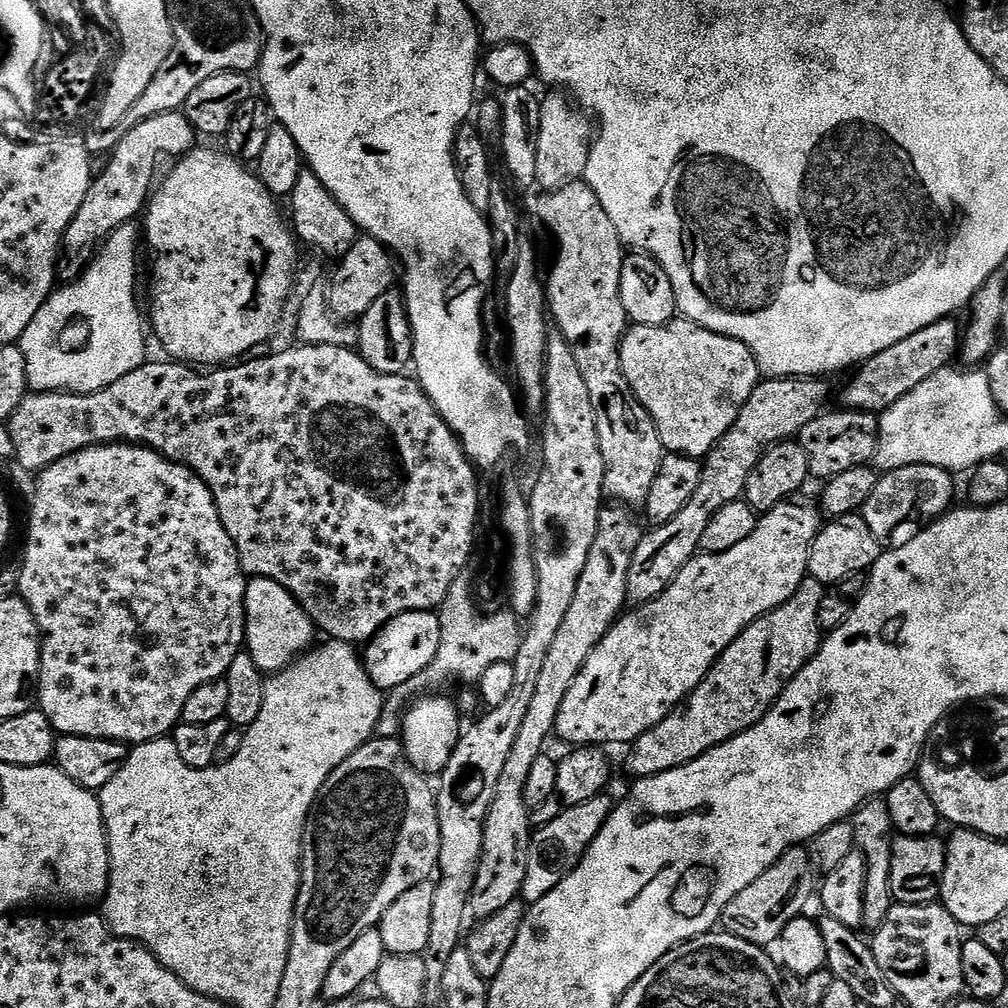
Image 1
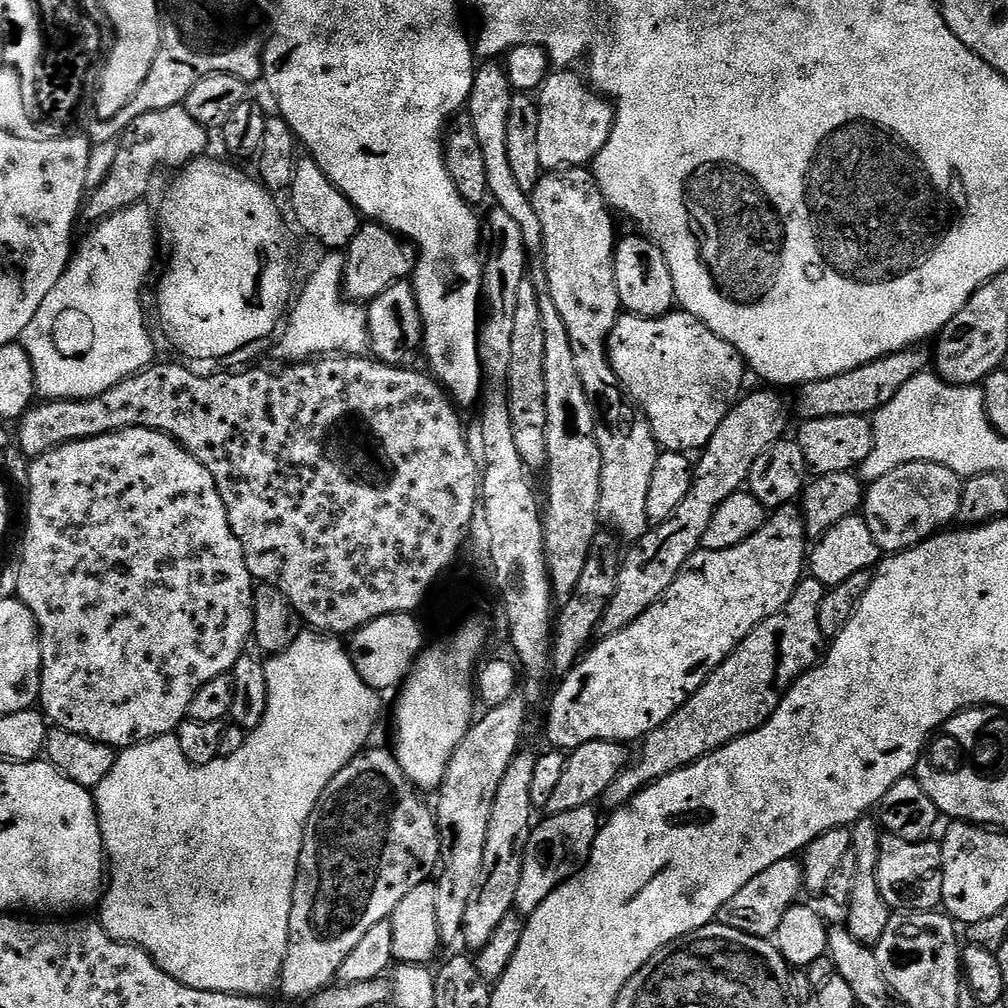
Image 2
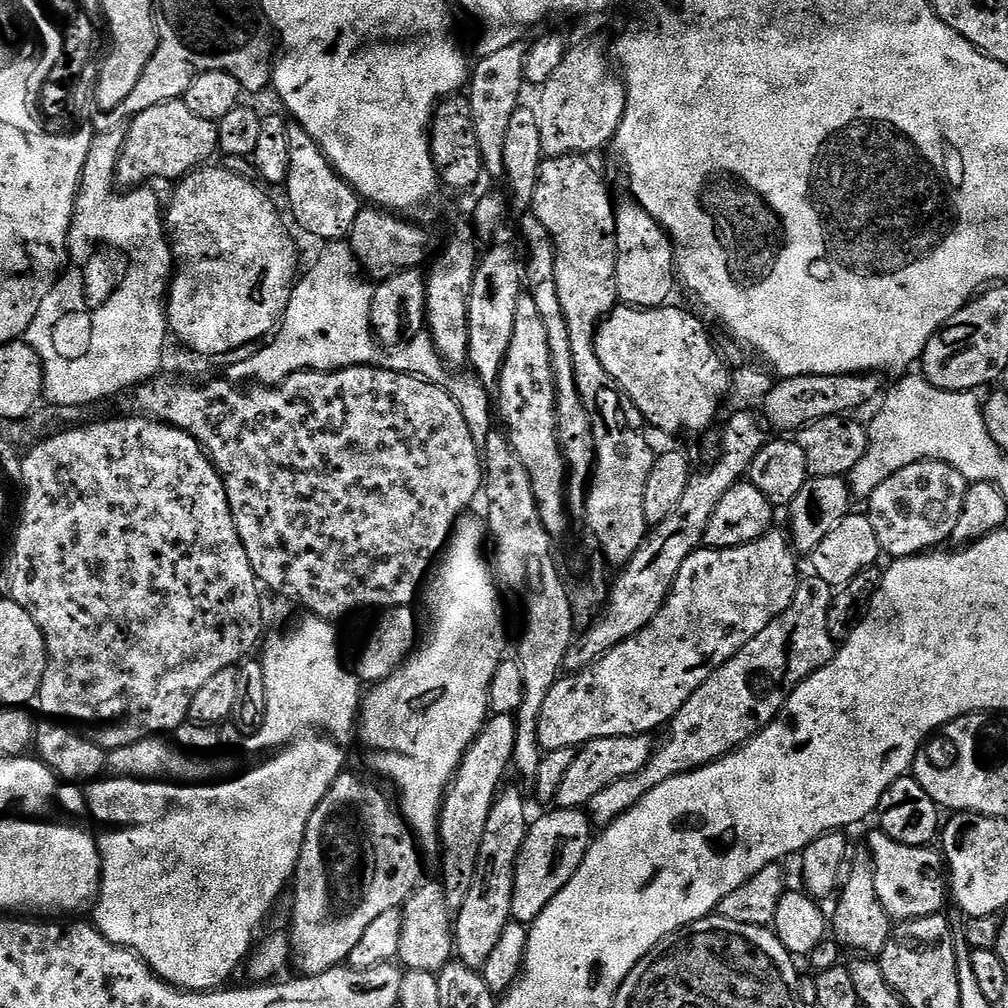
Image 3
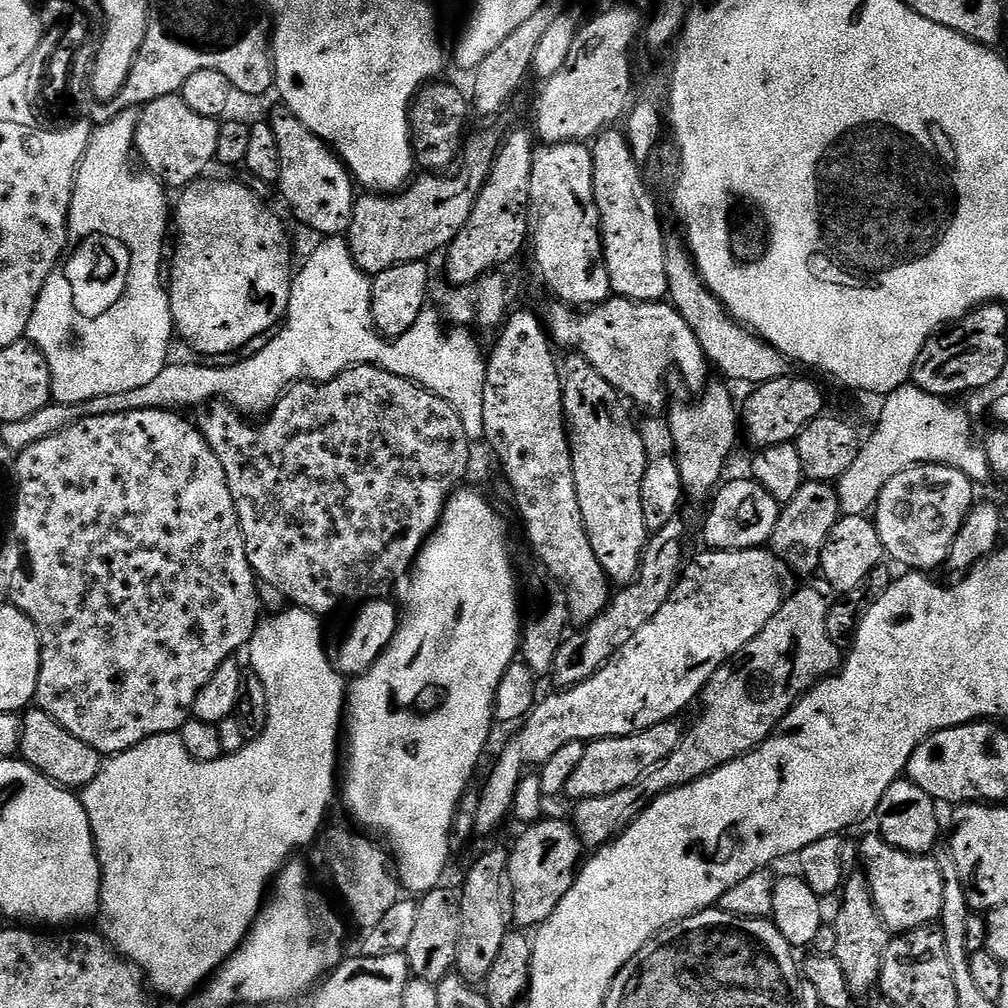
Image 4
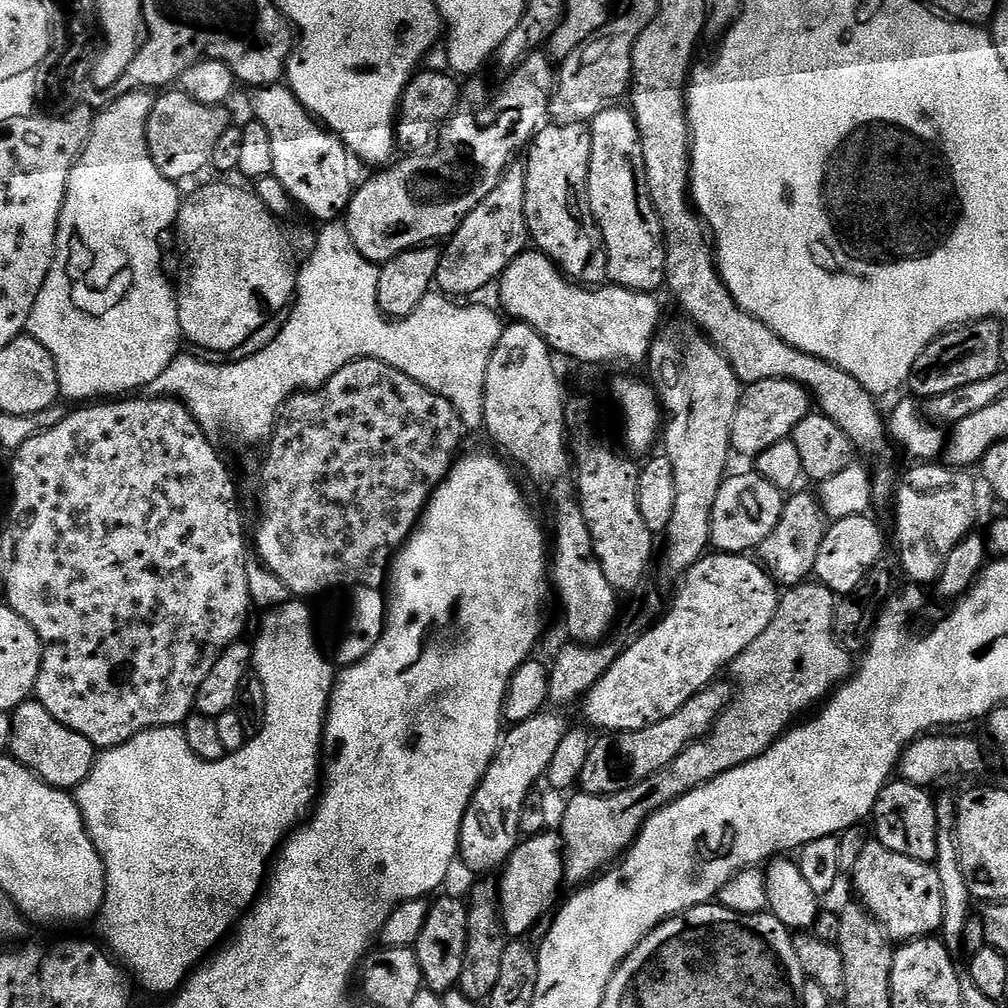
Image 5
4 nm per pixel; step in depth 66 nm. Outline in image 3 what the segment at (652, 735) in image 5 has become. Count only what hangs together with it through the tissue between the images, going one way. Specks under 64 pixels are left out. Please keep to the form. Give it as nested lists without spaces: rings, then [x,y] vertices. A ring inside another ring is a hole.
[[[645,734],[642,736],[611,736],[610,738],[598,738],[589,740],[577,751],[570,770],[566,770],[562,778],[562,786],[558,786],[554,804],[556,808],[583,809],[606,786],[618,782],[622,778],[630,778],[650,762],[654,751],[653,737]]]

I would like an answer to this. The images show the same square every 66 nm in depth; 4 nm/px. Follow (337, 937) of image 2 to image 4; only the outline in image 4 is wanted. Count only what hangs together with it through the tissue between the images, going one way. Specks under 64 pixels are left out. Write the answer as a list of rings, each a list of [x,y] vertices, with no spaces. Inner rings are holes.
[[[355,827],[330,828],[323,833],[319,841],[320,848],[324,851],[324,864],[328,867],[341,898],[348,900],[348,908],[352,911],[353,918],[361,924],[361,929],[378,926],[382,914],[386,914],[386,910],[390,910],[390,906],[394,906],[394,902],[402,898],[402,885],[394,867],[393,857],[385,845],[383,848],[379,844],[379,839]]]

